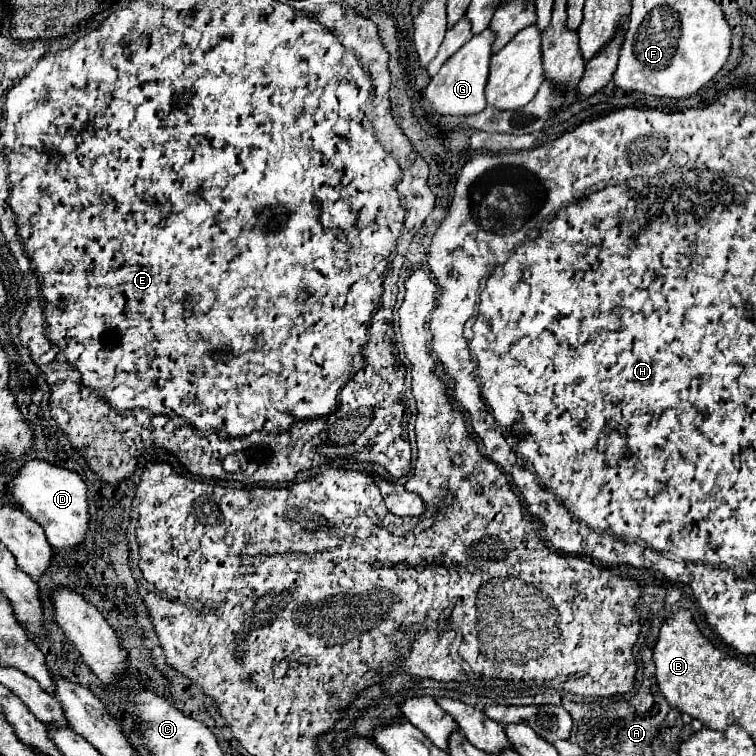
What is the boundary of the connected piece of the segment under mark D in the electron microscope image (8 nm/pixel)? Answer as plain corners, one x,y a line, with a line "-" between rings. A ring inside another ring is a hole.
45,461
25,463
13,479
13,497
21,503
21,509
45,529
45,535
55,549
75,553
79,545
83,545
89,527
87,485
75,471
47,465

